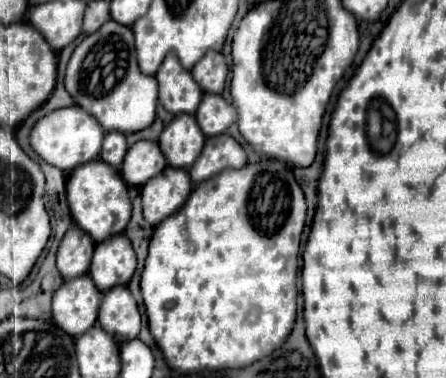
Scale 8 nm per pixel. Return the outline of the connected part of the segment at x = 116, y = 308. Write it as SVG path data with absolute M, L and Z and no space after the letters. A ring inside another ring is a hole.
M115 286L103 292L99 308L99 326L113 336L117 344L125 344L139 336L141 314L127 286Z

